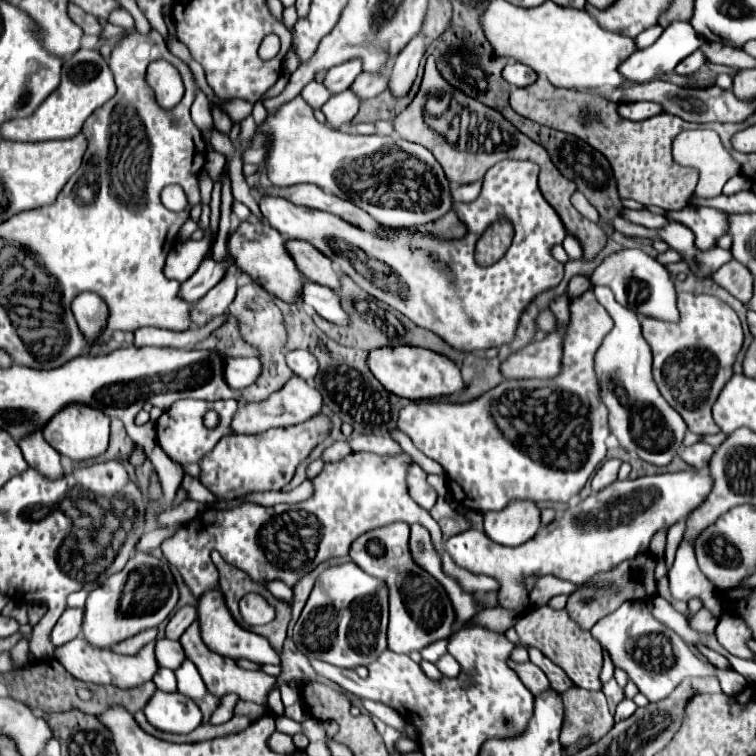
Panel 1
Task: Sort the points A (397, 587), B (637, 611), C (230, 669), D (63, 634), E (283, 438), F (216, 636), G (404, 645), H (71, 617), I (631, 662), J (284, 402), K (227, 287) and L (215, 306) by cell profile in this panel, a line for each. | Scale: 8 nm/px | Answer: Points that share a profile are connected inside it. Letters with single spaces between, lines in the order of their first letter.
A G
B I
C
D H
E
F
J
K L

